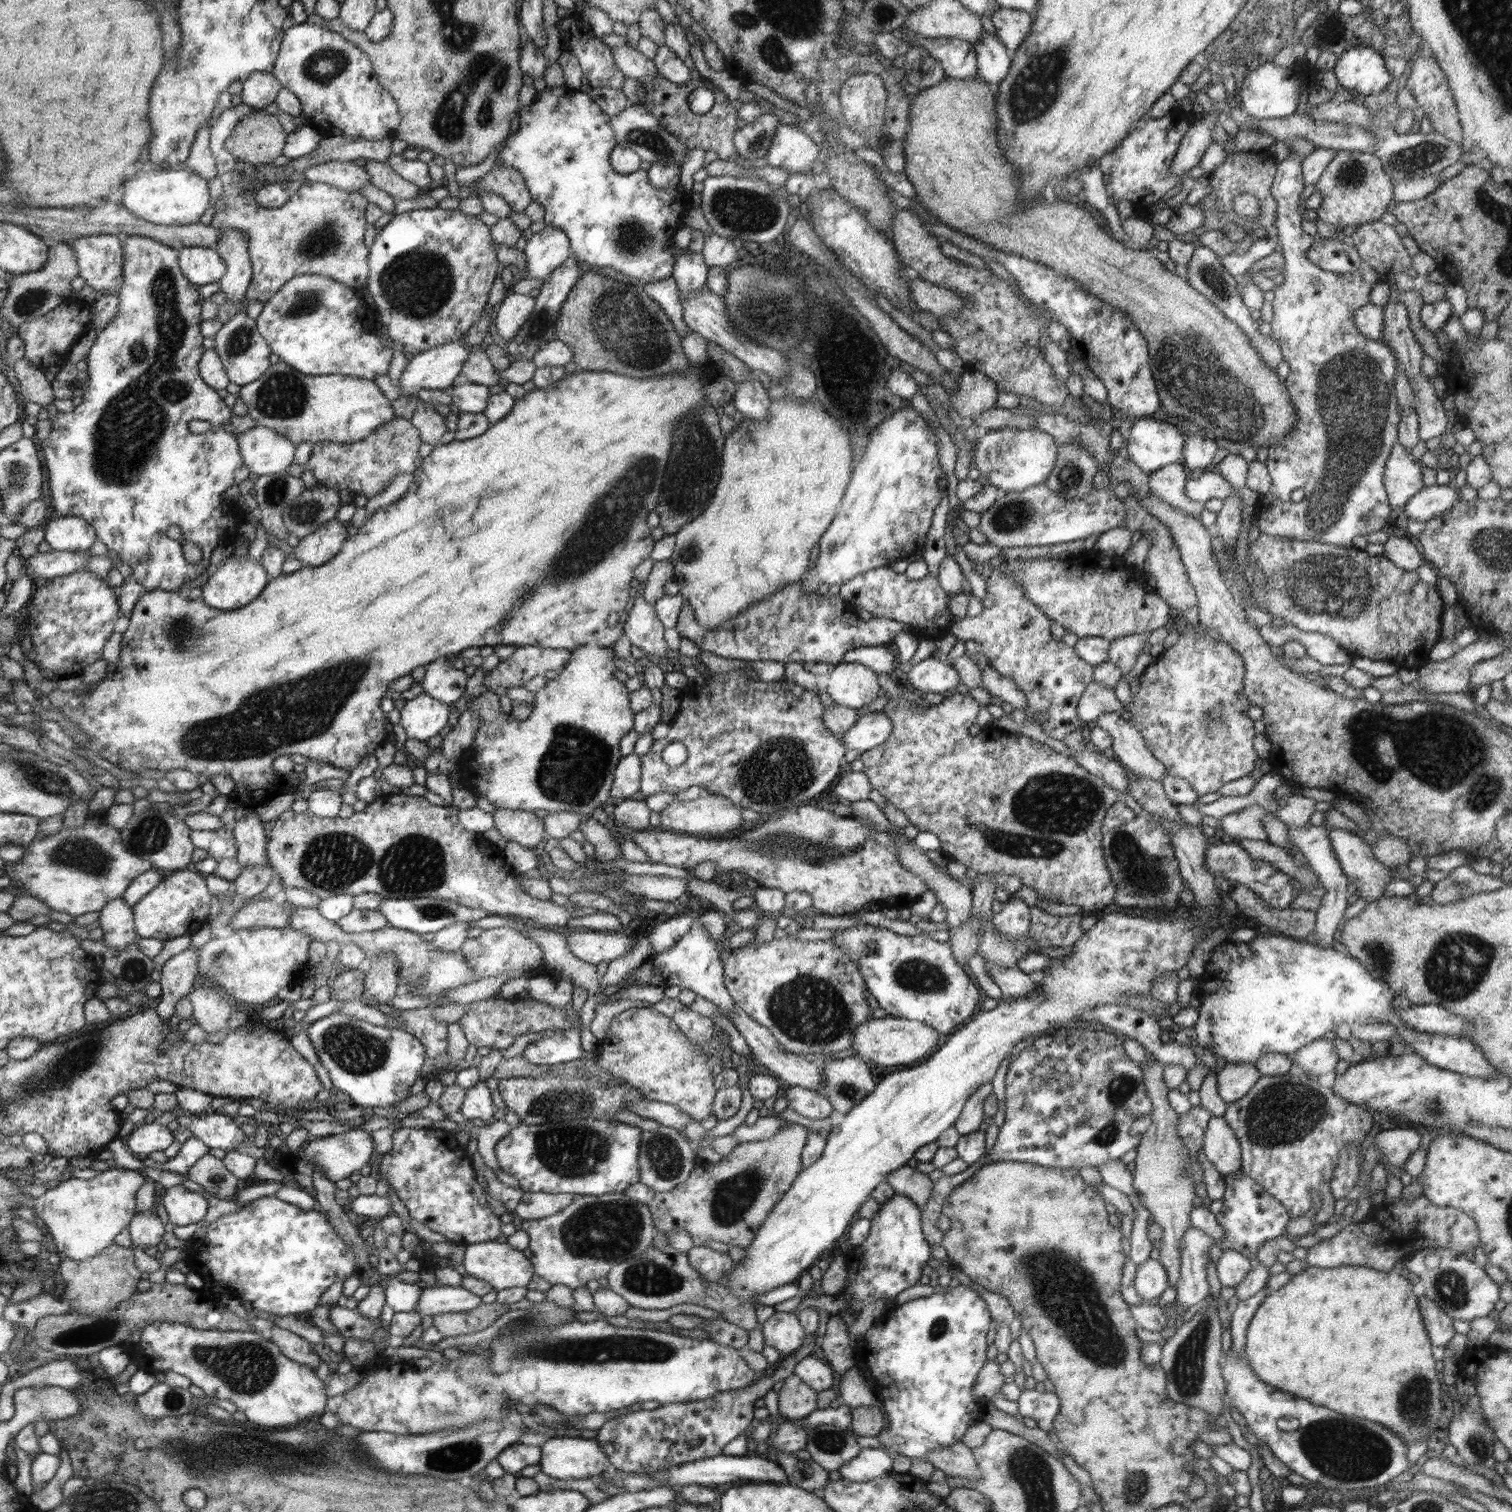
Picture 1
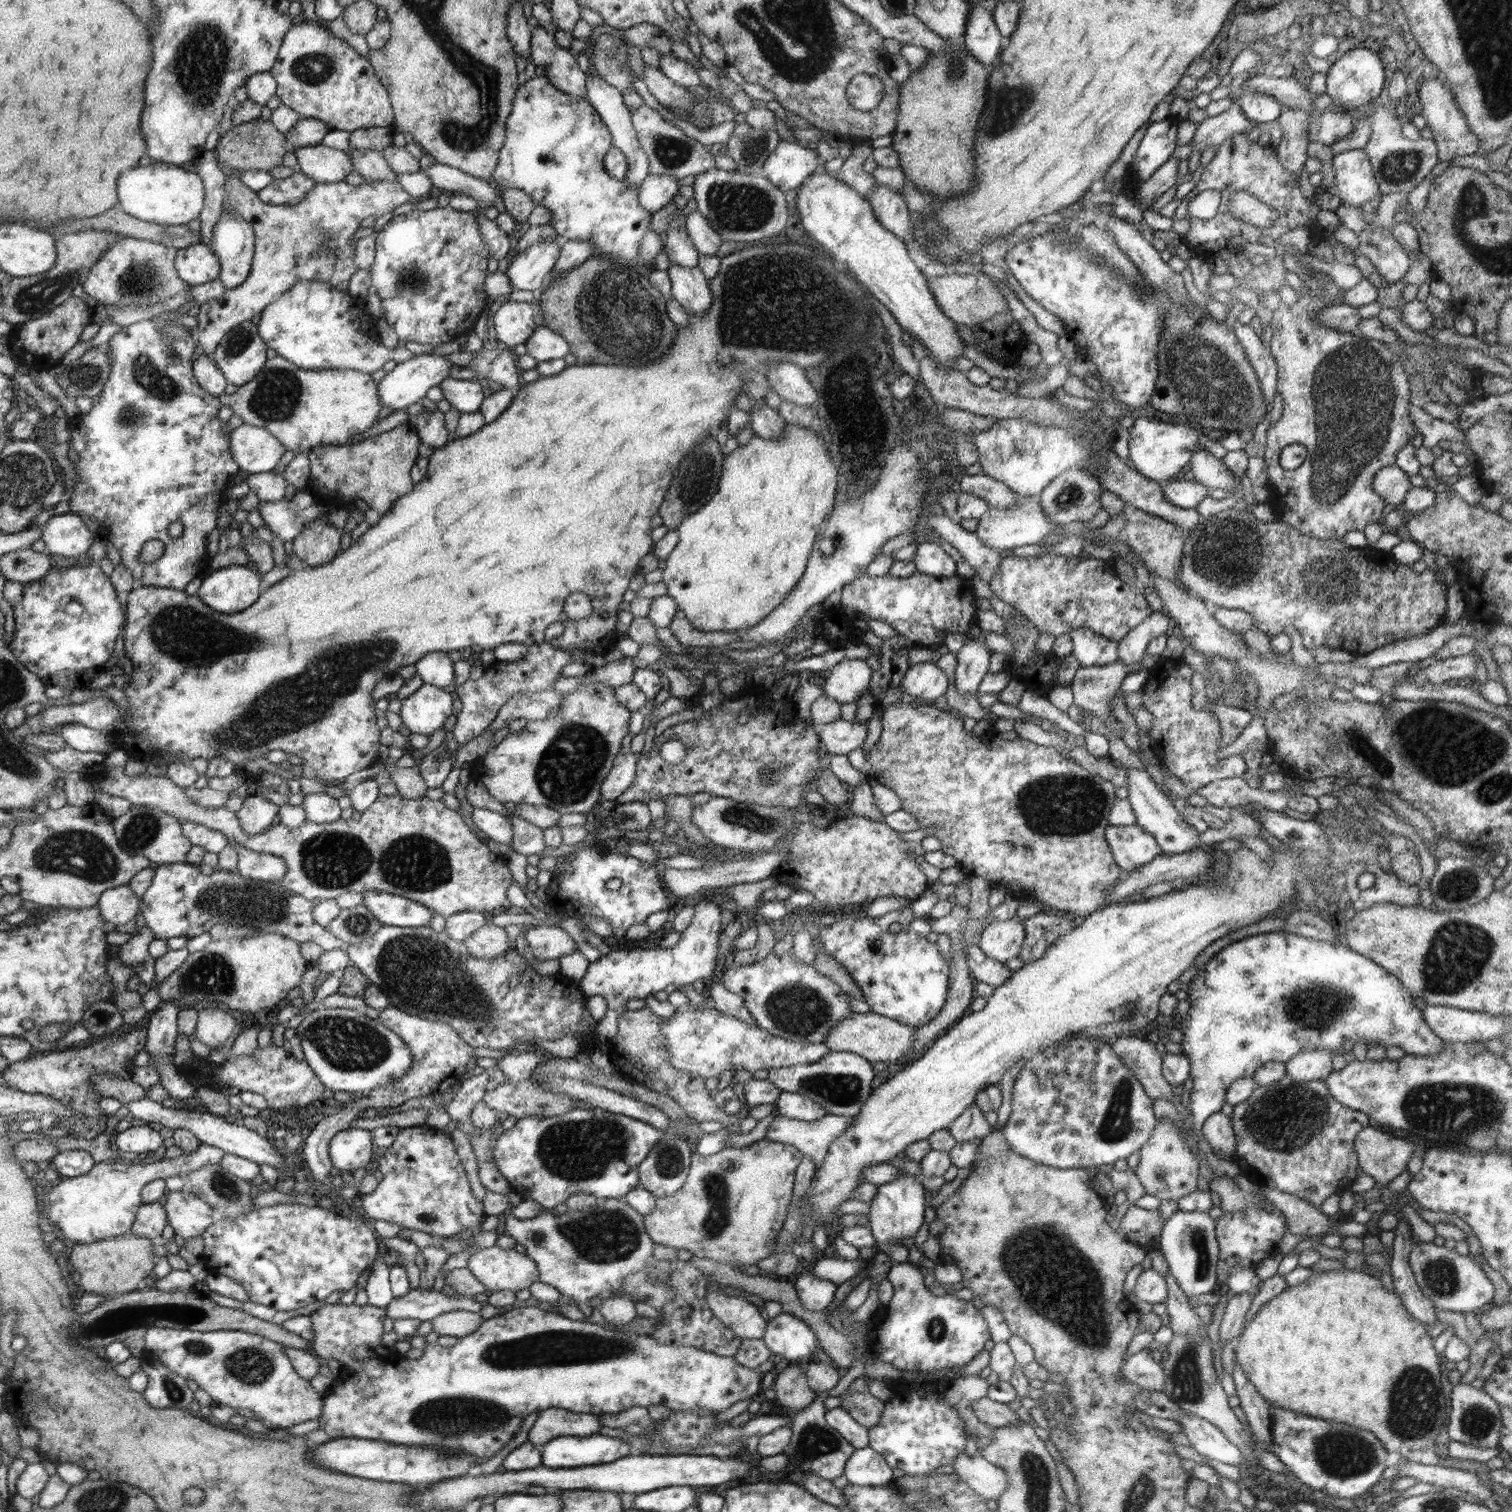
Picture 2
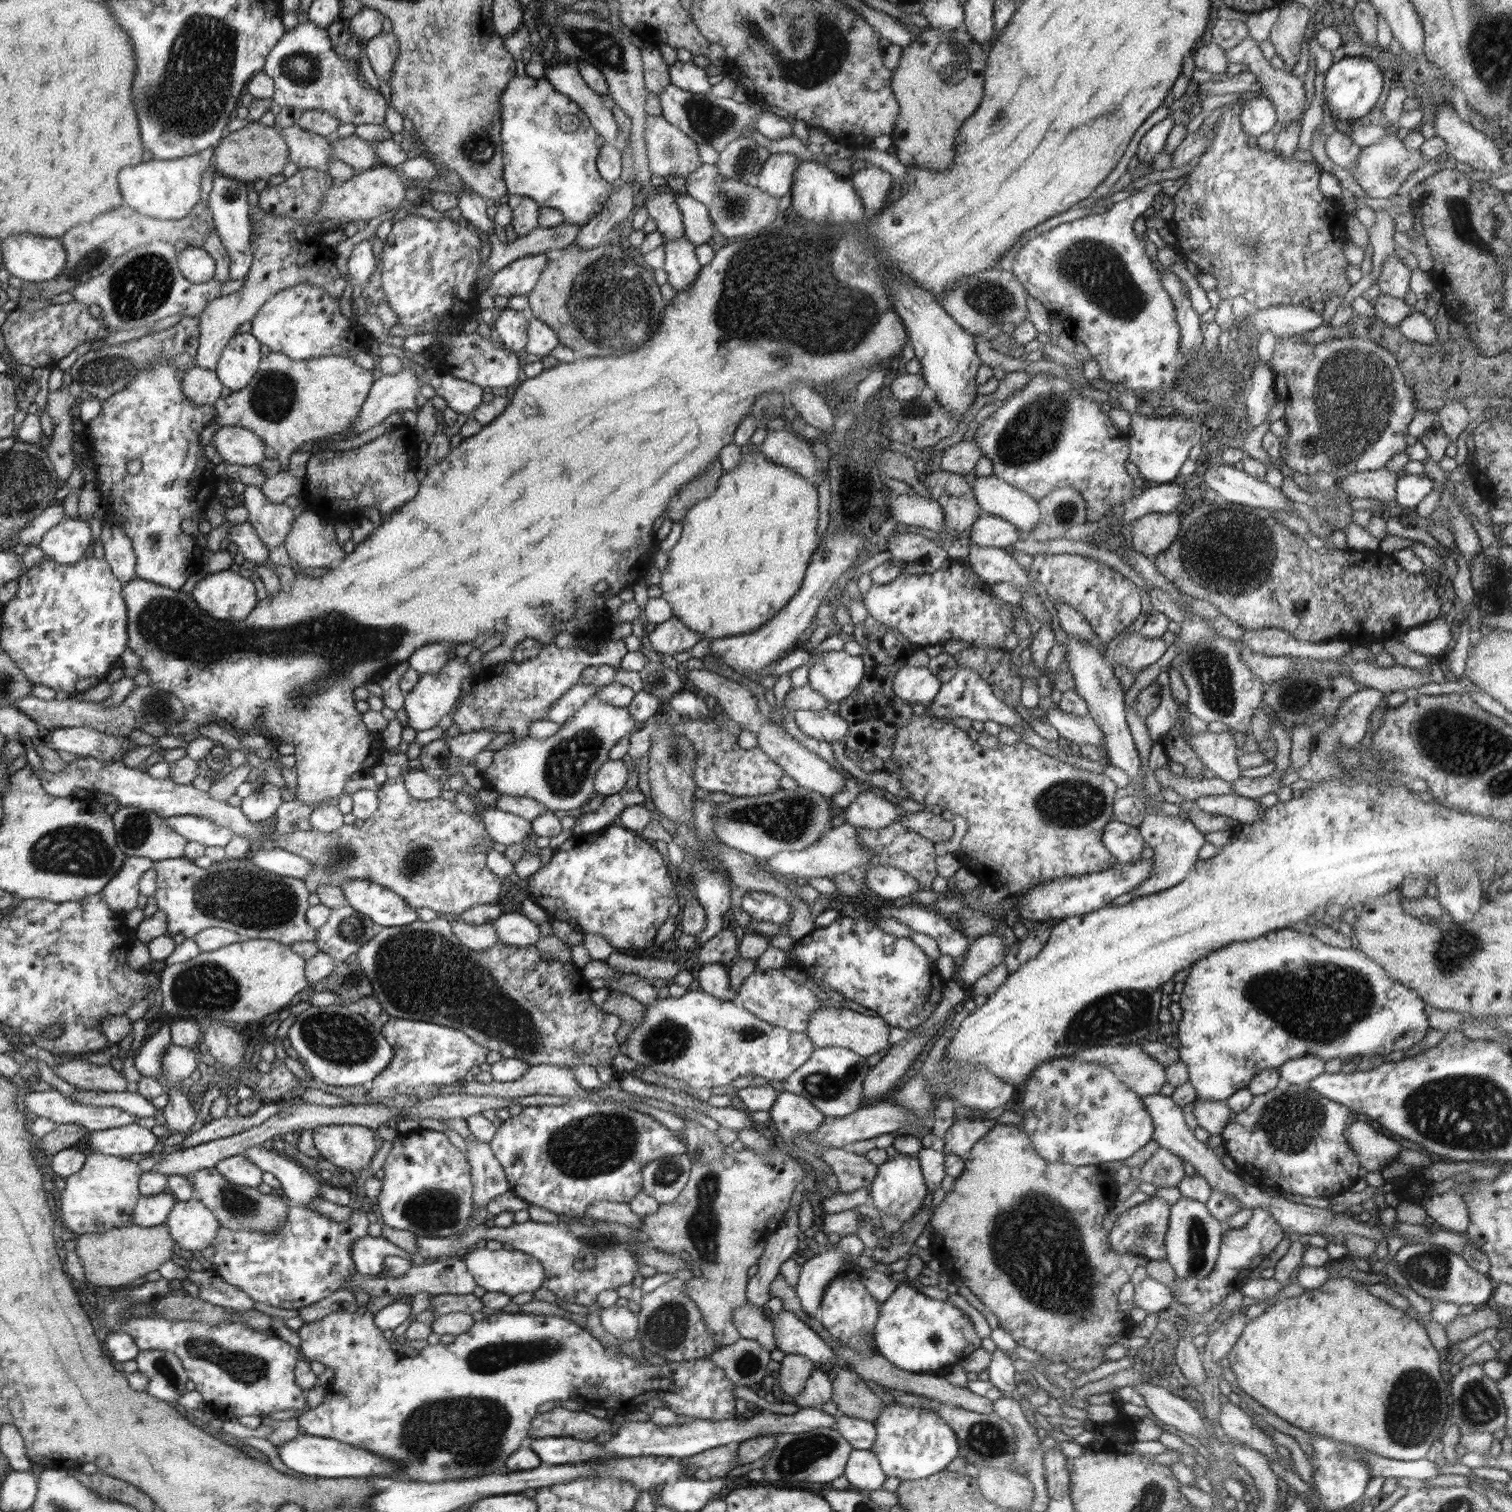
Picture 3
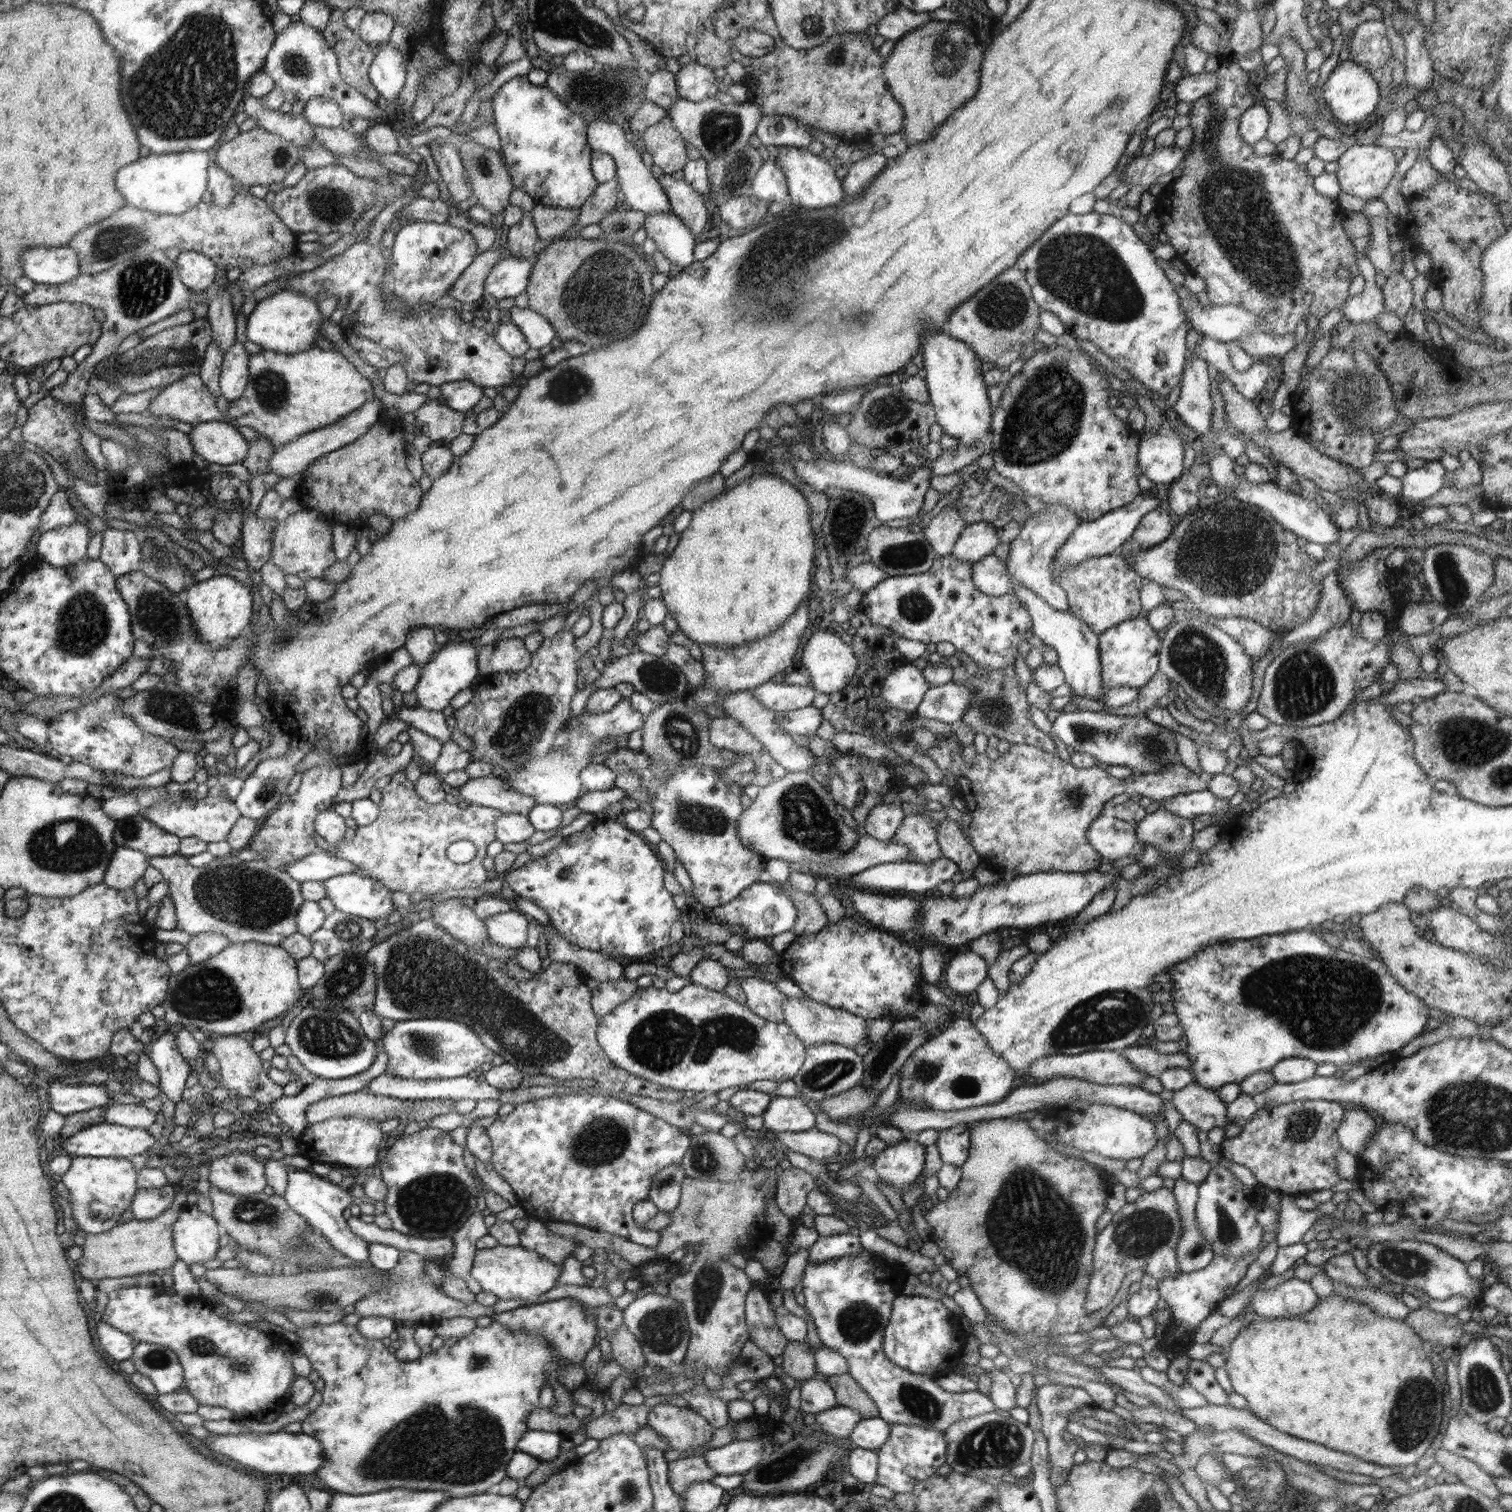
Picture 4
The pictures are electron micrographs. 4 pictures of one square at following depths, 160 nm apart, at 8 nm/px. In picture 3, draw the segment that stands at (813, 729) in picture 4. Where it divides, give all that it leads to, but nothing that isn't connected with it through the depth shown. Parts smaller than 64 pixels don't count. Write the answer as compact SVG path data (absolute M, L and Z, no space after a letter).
M830 710L794 711L796 725L808 737L822 743L844 742L848 736L848 722L840 719L835 712Z

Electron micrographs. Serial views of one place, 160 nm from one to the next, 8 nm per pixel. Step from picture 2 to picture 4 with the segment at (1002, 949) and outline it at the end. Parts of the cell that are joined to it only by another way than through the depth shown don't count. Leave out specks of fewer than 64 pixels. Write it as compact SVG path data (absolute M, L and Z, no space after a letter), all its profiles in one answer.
M972 951L965 954L949 955L941 986L945 990L954 990L959 994L970 994L988 978L986 961Z

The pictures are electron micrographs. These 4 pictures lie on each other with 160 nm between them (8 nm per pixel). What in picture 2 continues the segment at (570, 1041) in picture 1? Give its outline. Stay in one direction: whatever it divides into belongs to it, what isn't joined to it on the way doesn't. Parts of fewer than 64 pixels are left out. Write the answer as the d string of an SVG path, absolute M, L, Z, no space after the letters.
M520 1051L508 1053L502 1059L498 1059L495 1068L506 1076L508 1083L516 1083L528 1080L541 1063L539 1055L533 1052Z

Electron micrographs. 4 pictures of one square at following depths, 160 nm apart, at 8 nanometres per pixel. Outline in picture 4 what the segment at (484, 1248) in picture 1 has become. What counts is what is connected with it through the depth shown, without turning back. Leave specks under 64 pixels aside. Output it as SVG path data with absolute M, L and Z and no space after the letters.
M497 1243L492 1248L478 1249L470 1275L480 1283L483 1292L495 1295L499 1300L520 1299L527 1303L555 1288L562 1276L562 1267L522 1245L503 1246Z

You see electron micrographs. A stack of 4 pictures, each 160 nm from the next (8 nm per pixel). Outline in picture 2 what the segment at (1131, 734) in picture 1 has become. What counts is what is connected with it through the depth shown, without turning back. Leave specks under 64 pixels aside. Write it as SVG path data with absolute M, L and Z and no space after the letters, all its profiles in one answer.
M1118 660L1107 666L1081 667L1070 686L1073 704L1096 715L1117 738L1124 737L1122 724L1116 720L1110 699L1122 686L1124 678L1136 667Z

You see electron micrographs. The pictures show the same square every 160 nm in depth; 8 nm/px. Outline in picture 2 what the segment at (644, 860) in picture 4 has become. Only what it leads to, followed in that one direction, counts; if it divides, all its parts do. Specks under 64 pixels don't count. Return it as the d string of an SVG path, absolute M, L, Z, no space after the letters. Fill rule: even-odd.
M622 835L618 839L616 847L611 850L603 848L601 843L595 843L572 852L570 864L564 871L552 876L545 904L560 915L604 918L610 923L614 938L620 939L624 938L630 926L645 923L650 914L666 908L672 909L678 896L663 883L657 863L648 864L648 861L628 855L625 848L631 841ZM612 878L618 878L622 882L618 890L606 888L606 882Z

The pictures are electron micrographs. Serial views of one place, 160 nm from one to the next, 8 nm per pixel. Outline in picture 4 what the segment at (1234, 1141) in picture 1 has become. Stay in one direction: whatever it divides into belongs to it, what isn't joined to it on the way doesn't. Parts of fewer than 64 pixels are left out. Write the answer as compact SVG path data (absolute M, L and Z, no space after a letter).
M1196 1082L1182 1090L1173 1091L1171 1102L1183 1116L1183 1120L1194 1124L1196 1129L1211 1132L1216 1127L1228 1124L1227 1105L1212 1089Z

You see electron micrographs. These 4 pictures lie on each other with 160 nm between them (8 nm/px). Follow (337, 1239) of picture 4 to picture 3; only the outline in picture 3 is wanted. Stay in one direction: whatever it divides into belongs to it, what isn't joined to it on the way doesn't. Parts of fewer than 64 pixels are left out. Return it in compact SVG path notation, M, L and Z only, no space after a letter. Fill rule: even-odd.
M263 1144L248 1149L243 1155L250 1158L256 1166L260 1166L264 1172L274 1174L289 1206L309 1209L312 1199L321 1198L320 1182L296 1160L274 1149L268 1151L263 1148ZM360 1237L351 1250L358 1272L371 1277L384 1275L383 1262L387 1256L401 1256L412 1263L412 1254L383 1237Z

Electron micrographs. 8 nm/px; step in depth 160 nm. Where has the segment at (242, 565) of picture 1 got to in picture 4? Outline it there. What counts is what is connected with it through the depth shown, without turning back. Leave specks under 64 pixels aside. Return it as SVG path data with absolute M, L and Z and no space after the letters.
M214 575L207 580L195 582L184 591L183 597L199 638L207 642L211 650L226 648L227 644L241 636L242 630L250 624L254 610L252 594L230 575Z

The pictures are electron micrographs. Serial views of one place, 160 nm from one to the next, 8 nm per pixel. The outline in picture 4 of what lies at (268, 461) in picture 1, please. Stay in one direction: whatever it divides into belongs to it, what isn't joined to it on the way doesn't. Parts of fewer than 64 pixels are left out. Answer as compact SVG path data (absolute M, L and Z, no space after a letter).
M222 421L195 424L187 435L193 451L210 463L212 469L240 463L250 450L250 443L238 429Z

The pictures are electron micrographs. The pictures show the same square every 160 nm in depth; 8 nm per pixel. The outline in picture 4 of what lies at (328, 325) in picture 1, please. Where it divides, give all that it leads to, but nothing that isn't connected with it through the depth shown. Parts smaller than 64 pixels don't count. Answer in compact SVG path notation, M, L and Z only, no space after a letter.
M295 290L276 292L270 297L263 298L247 316L246 337L266 350L282 354L303 353L316 347L314 338L318 336L322 320L324 316L318 310L316 299L308 298L307 294Z

